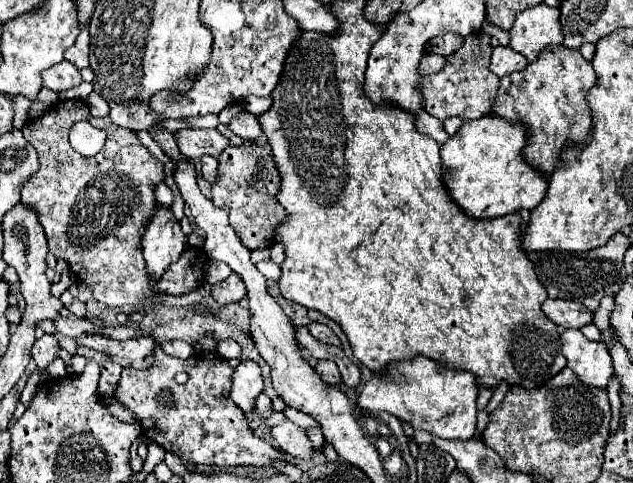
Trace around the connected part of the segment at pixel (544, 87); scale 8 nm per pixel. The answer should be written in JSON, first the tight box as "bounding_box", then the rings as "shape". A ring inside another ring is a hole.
{"bounding_box":[491,47,595,175],"shape":[[[549,47],[537,61],[529,63],[525,71],[505,75],[501,79],[497,97],[491,105],[491,115],[527,127],[527,145],[521,157],[541,175],[551,175],[559,163],[561,153],[569,143],[583,143],[591,129],[591,111],[585,103],[587,91],[595,85],[595,71],[579,49]]]}

